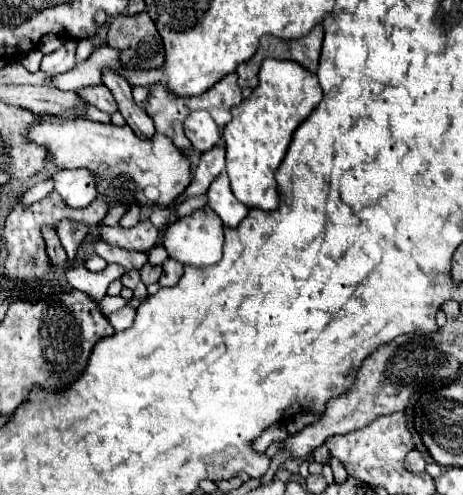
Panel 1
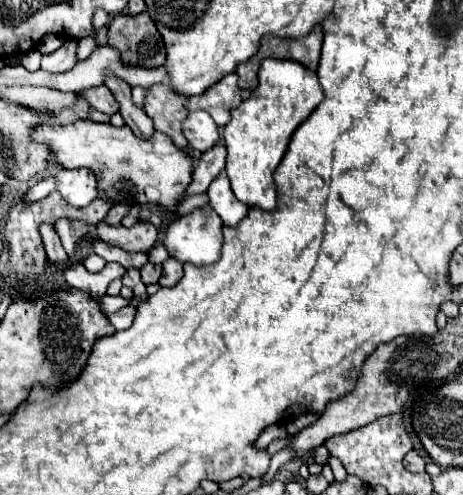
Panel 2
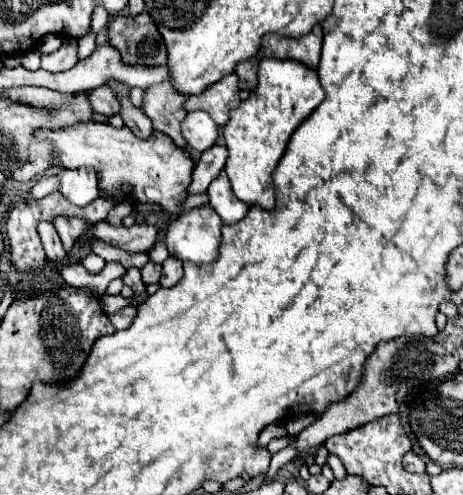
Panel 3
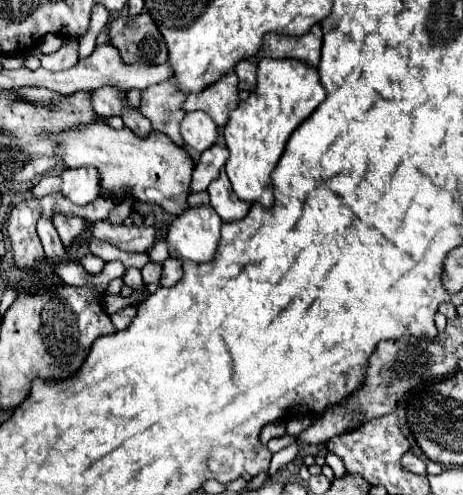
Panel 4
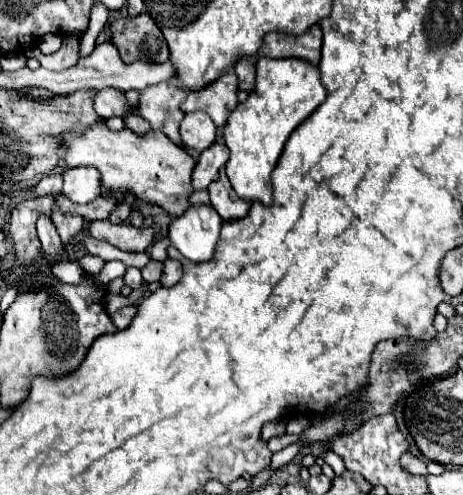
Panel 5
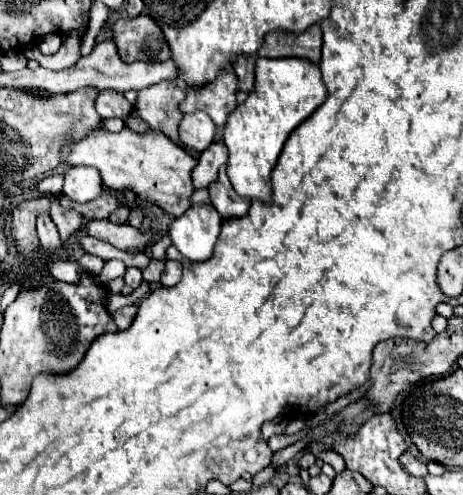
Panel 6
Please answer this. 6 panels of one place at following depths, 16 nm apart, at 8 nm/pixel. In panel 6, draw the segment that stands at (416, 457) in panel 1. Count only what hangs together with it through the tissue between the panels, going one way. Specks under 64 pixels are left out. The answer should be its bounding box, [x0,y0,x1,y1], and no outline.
[400,454,426,476]

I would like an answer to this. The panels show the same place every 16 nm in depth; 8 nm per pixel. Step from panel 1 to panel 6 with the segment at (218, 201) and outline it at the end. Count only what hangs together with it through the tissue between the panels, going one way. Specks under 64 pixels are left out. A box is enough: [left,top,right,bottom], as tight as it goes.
[208,168,250,216]

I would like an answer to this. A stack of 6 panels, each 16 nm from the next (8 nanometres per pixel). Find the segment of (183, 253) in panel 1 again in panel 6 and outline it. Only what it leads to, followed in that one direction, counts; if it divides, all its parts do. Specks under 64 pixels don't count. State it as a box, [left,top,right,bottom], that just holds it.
[170,204,222,262]

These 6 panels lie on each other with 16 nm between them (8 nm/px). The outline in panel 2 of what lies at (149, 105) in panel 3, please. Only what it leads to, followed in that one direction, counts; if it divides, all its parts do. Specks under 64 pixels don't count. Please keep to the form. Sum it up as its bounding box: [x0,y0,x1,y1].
[144,82,188,150]

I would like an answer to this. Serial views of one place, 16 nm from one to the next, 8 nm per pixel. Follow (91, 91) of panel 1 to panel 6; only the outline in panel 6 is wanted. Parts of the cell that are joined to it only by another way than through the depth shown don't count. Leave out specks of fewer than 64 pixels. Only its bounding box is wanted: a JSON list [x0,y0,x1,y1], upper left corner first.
[96,90,132,120]

